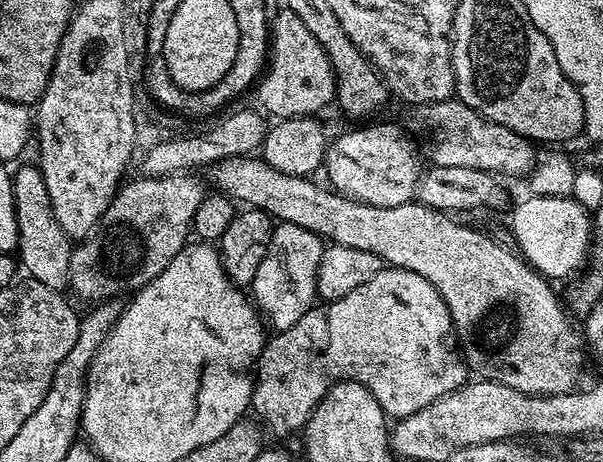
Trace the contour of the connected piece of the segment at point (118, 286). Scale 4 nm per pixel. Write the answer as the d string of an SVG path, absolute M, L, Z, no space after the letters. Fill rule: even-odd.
M144 175L143 180L128 179L116 192L109 210L105 210L95 229L82 242L72 247L69 262L70 291L75 291L83 300L91 300L87 302L102 302L134 294L153 282L153 278L157 278L157 274L161 274L161 270L165 270L165 266L169 266L169 262L173 262L173 258L177 258L177 254L188 243L191 219L205 195L202 182L195 176L197 175Z

